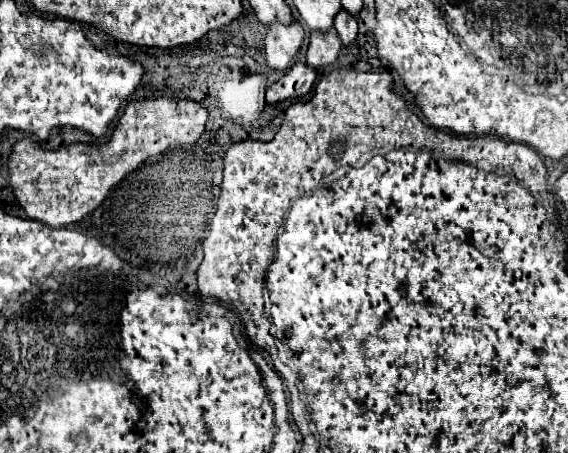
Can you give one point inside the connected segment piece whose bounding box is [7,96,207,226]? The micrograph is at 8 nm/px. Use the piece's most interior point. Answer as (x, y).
(57, 187)

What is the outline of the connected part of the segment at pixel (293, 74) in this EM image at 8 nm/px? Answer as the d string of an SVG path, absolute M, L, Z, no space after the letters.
M297 62L289 68L289 72L279 78L275 84L267 88L267 104L277 104L289 98L299 98L311 92L313 84L317 80L317 70L309 64Z

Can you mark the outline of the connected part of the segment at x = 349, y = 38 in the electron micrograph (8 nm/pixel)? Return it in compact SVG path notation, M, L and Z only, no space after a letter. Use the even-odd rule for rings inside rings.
M341 8L341 12L335 16L335 24L333 24L343 40L343 44L351 44L357 36L357 18L353 14L349 14L347 10Z

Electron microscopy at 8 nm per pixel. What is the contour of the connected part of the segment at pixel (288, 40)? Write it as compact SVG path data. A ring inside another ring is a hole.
M275 22L267 28L265 36L265 52L267 64L273 70L285 70L295 62L295 54L303 42L303 28L299 22L281 24Z

